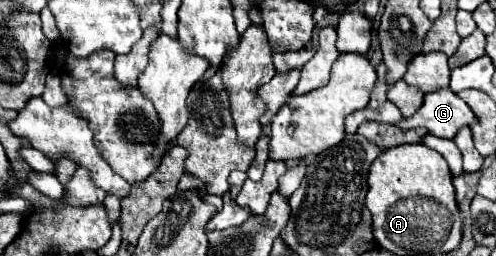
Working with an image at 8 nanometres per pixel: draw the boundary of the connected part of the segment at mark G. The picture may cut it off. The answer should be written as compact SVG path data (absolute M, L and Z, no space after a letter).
M441 89L427 93L417 115L403 119L401 129L425 127L435 137L453 139L461 127L469 127L473 123L477 123L477 117L467 103L451 89Z

